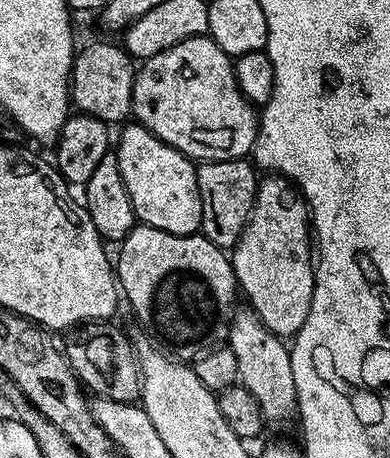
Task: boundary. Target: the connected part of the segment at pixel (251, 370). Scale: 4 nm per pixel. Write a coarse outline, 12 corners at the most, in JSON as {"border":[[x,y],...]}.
{"border":[[237,309],[227,349],[265,423],[297,413],[289,343]]}

